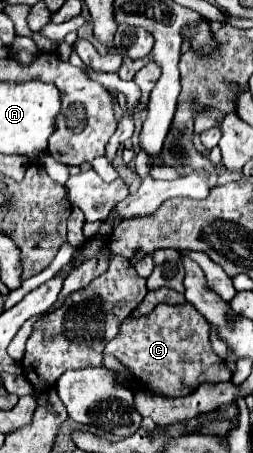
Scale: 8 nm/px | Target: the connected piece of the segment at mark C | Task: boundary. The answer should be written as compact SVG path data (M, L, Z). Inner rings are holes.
M191 303L157 305L153 313L145 317L127 317L121 323L117 337L105 347L105 355L113 355L125 363L133 371L135 379L141 379L147 389L165 397L181 397L197 389L201 383L231 381L231 371L225 361L211 349L209 323L191 307Z

